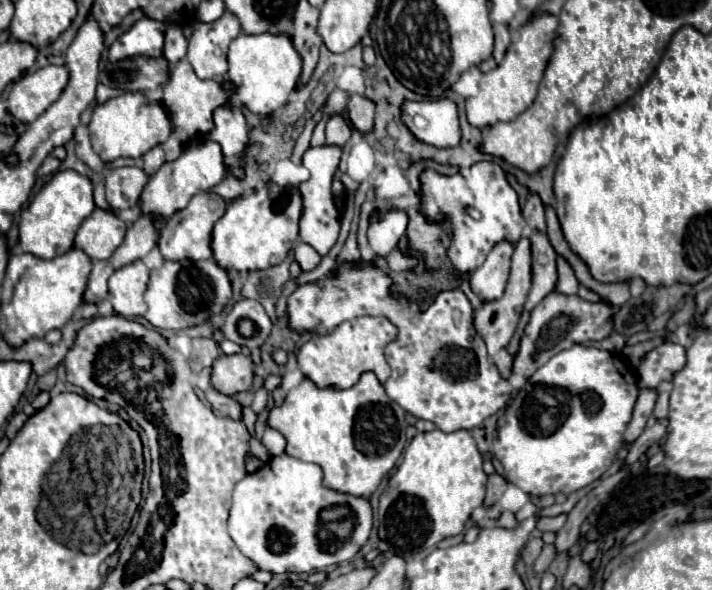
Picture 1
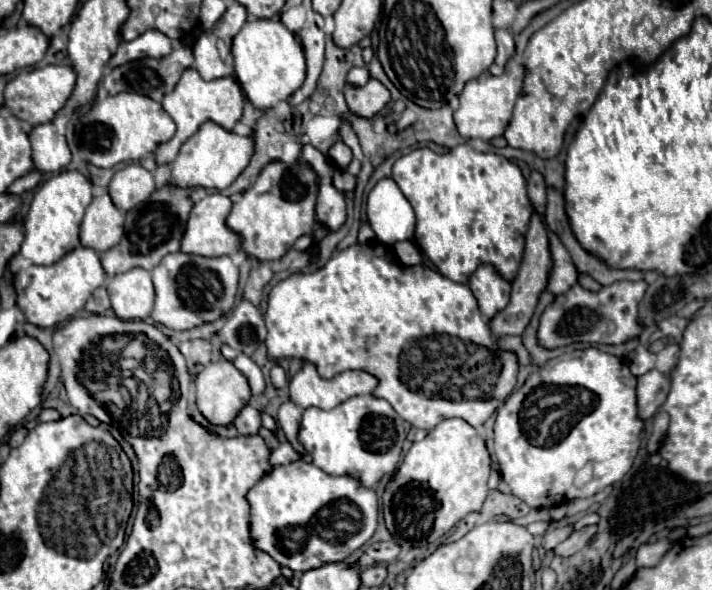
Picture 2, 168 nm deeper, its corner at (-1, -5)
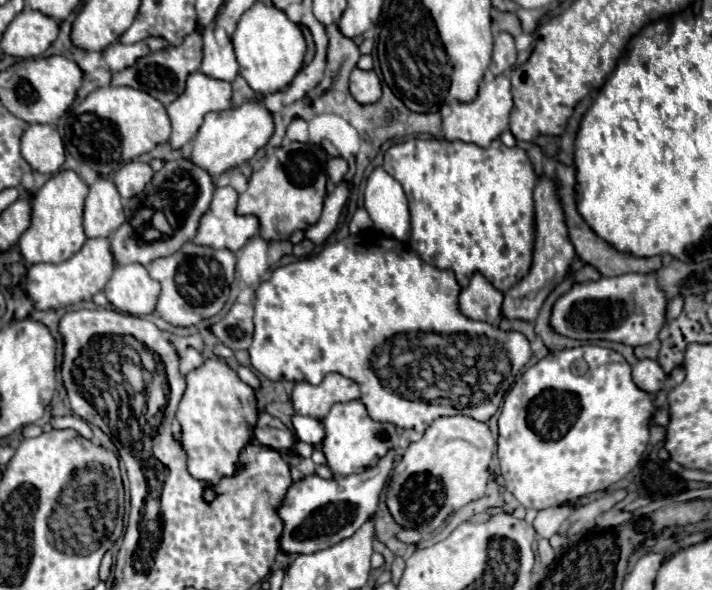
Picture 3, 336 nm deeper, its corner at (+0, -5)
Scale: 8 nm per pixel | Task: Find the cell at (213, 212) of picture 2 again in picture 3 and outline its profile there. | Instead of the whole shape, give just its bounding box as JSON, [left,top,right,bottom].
[196,187,258,251]

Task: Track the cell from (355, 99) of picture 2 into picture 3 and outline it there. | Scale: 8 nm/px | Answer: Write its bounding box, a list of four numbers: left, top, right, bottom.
[350,67,382,105]

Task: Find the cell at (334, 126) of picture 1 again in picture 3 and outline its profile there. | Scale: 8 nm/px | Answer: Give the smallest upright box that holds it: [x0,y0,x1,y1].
[328,157,348,183]

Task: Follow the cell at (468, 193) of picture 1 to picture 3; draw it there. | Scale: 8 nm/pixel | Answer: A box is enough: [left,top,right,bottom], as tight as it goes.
[382,139,536,293]

